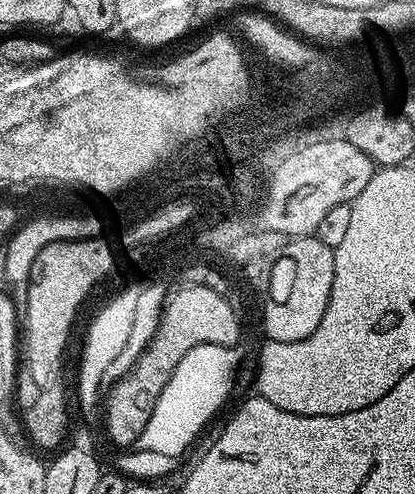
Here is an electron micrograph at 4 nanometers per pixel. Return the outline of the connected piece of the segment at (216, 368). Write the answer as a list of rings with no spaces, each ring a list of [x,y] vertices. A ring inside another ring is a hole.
[[[198,345],[192,348],[188,352],[190,368],[182,368],[180,364],[176,366],[176,372],[161,392],[144,432],[138,437],[137,449],[175,459],[181,457],[180,454],[219,410],[228,394],[233,392],[236,373],[245,353],[245,349],[240,346]]]

